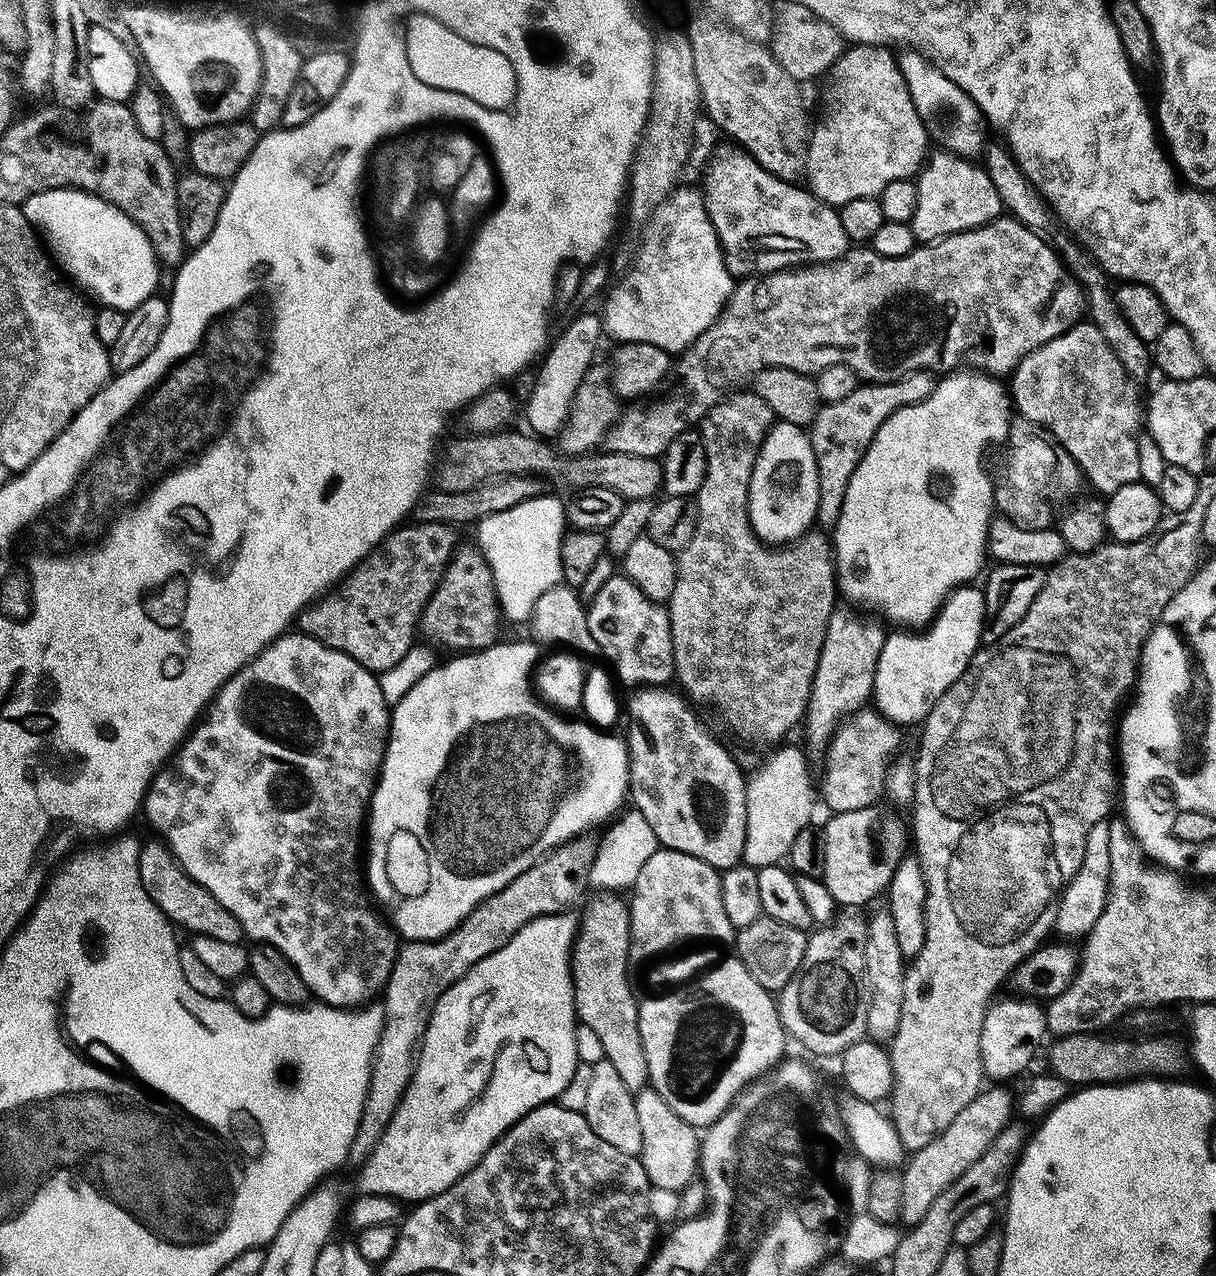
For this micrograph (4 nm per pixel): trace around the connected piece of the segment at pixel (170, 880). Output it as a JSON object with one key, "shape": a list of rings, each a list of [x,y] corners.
{"shape":[[[145,839],[141,843],[138,874],[149,898],[162,910],[162,914],[166,914],[166,918],[171,920],[173,925],[181,929],[184,927],[188,934],[218,938],[222,942],[241,943],[245,939],[245,934],[238,918],[234,918],[234,914],[230,914],[230,910],[226,910],[226,906],[222,906],[222,902],[218,902],[218,898],[210,894],[210,890],[194,882],[194,878],[190,878],[186,870],[180,868],[176,856],[163,840],[151,839]]]}

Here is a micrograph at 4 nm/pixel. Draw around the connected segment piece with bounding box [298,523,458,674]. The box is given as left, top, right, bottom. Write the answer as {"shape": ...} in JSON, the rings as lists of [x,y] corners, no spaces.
{"shape":[[[413,523],[412,528],[404,528],[405,526],[397,527],[395,530],[388,533],[379,545],[372,549],[343,580],[339,581],[331,590],[324,593],[323,596],[312,601],[298,617],[299,631],[305,636],[313,636],[316,640],[321,640],[328,648],[338,650],[342,654],[346,654],[350,658],[354,658],[366,670],[374,673],[389,672],[394,666],[398,666],[398,662],[402,662],[402,658],[407,652],[413,651],[414,644],[412,639],[418,636],[418,625],[420,623],[420,615],[424,613],[424,607],[428,605],[428,600],[432,597],[432,591],[440,583],[440,576],[444,573],[444,568],[448,564],[448,559],[452,557],[453,552],[458,547],[456,541],[457,529],[451,524],[422,524]]]}

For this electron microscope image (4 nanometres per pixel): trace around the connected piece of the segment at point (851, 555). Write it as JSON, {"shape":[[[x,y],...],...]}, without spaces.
{"shape":[[[967,370],[956,372],[945,380],[940,380],[929,391],[926,399],[919,404],[907,404],[900,408],[876,432],[876,439],[864,451],[860,465],[854,470],[850,482],[846,486],[846,494],[842,502],[842,510],[838,522],[834,526],[834,567],[836,569],[836,583],[841,597],[844,596],[849,605],[861,604],[872,612],[881,612],[885,621],[893,620],[896,626],[924,626],[940,611],[941,604],[948,599],[948,595],[961,586],[967,585],[980,572],[980,567],[986,561],[988,546],[988,525],[994,516],[993,477],[984,469],[984,447],[988,444],[991,432],[1007,433],[1010,427],[1010,392],[1007,387],[999,384],[999,379],[985,375],[981,371]]]}

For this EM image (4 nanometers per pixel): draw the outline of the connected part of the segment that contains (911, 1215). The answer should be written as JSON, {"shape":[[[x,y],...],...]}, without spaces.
{"shape":[[[988,1086],[981,1090],[968,1106],[963,1107],[946,1130],[922,1149],[913,1151],[902,1168],[902,1202],[900,1220],[911,1226],[926,1218],[926,1210],[934,1206],[934,1198],[946,1191],[965,1170],[974,1166],[982,1154],[998,1138],[998,1134],[1014,1116],[1014,1096],[1004,1086]]]}

